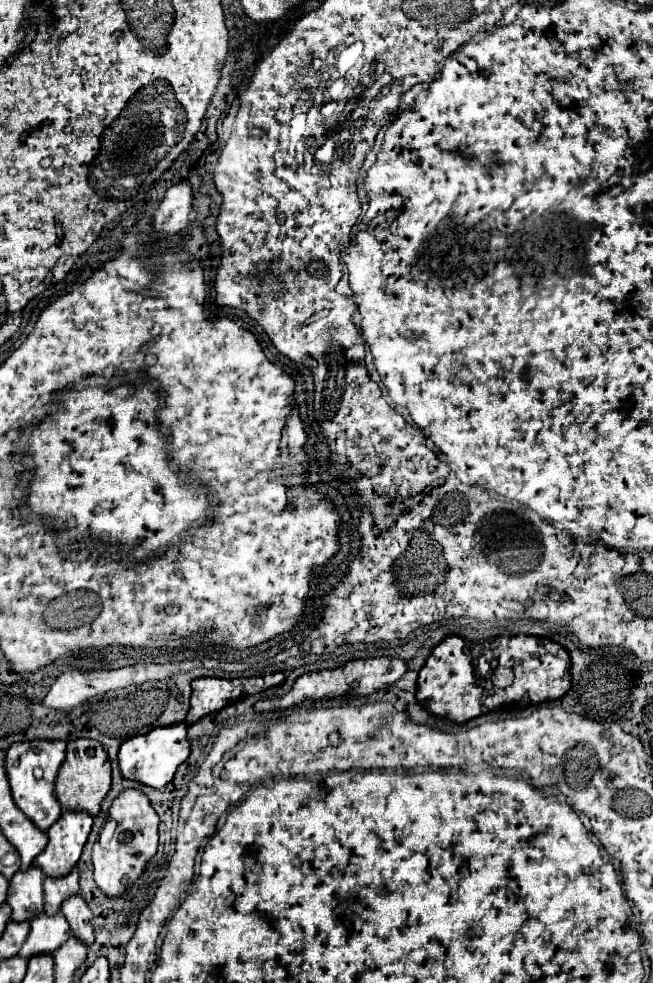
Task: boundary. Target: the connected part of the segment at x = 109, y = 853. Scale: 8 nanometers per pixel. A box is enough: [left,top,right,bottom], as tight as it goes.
[93,789,159,897]

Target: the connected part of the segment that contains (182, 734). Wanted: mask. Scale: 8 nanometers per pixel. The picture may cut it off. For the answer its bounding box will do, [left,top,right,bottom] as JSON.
[119,721,191,789]

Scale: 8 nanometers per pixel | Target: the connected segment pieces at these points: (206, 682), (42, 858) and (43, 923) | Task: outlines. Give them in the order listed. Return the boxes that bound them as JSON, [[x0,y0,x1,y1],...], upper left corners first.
[[187,677,243,725],[33,811,93,877],[21,913,71,959]]

